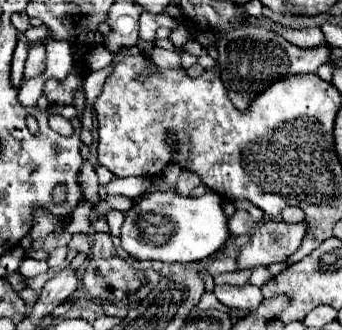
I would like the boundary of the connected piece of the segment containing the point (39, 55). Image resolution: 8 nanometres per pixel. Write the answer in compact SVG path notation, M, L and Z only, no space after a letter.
M44 43L32 45L32 49L28 51L28 59L26 59L24 79L38 77L40 73L44 73L44 69L46 69L46 47L44 47Z

